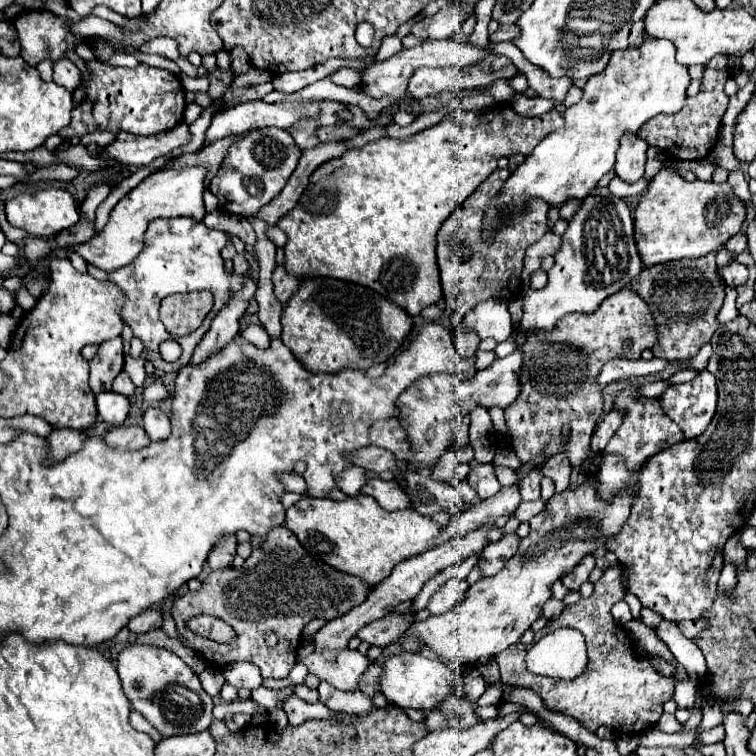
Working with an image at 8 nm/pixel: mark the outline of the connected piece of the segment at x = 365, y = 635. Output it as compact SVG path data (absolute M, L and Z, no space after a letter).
M387 614L371 624L367 624L365 628L361 628L357 632L357 638L361 642L369 642L373 646L389 646L391 642L399 640L407 626L413 622L413 616L403 616L403 614Z

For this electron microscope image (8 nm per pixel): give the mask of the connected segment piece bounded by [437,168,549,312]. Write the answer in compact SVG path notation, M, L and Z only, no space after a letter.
M495 170L491 178L487 178L463 206L459 206L441 226L437 234L437 262L441 270L441 286L447 308L455 312L465 306L467 310L475 308L485 300L505 300L513 302L521 294L521 272L525 252L531 244L535 244L547 232L547 212L549 206L541 198L531 198L523 202L521 208L505 206L501 210L501 218L497 220L499 228L491 234L491 238L483 240L483 220L485 206L491 198L495 198L505 180L509 178L509 170Z

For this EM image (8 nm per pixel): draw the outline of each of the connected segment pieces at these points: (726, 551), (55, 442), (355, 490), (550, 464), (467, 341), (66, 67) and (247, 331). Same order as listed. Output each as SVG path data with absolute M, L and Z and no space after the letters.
M733 536L727 540L727 544L725 544L725 548L723 548L723 558L725 558L725 562L727 562L727 564L733 564L733 566L737 566L737 568L741 568L741 566L745 564L747 554L749 554L749 552L743 550L743 546L739 546Z
M69 428L53 430L53 434L47 436L51 446L51 460L63 460L67 454L73 454L75 450L79 450L83 446L83 438L85 434L77 430L69 430Z
M349 466L347 470L343 470L343 474L339 474L337 478L337 488L341 488L347 496L355 496L359 494L359 490L363 488L363 484L369 480L367 470L361 466Z
M561 448L561 452L557 452L555 458L549 458L545 462L541 472L555 482L557 492L563 492L569 486L569 476L571 476L571 462L567 458L567 452L563 452Z
M459 330L459 332L455 334L455 346L457 346L457 352L459 352L463 358L475 356L479 342L481 342L481 338L479 338L473 330L467 330L467 332Z
M61 58L61 60L53 62L53 80L57 84L65 86L69 92L73 92L79 86L81 74L79 74L79 68L71 60Z
M247 324L241 332L243 338L247 338L251 344L259 346L259 348L265 348L269 344L269 334L263 330L261 324Z

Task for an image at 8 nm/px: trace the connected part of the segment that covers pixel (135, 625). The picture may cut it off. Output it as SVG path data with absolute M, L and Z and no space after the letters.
M153 608L141 612L139 616L135 616L127 624L127 628L131 632L137 632L137 634L149 632L149 630L155 630L155 628L161 628L161 626L163 626L163 610L153 610Z

